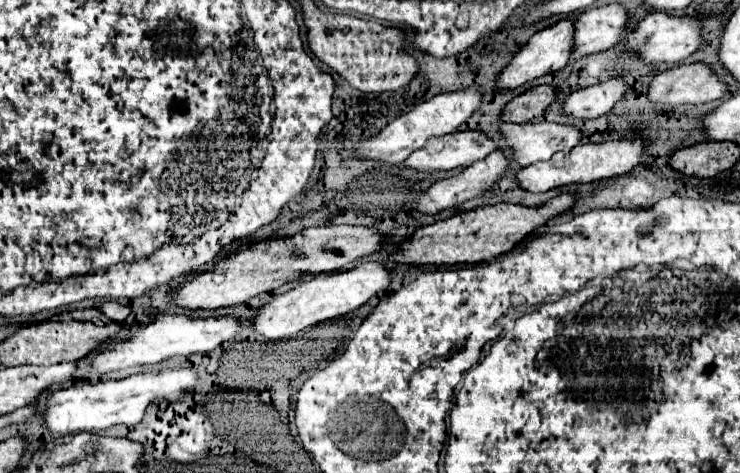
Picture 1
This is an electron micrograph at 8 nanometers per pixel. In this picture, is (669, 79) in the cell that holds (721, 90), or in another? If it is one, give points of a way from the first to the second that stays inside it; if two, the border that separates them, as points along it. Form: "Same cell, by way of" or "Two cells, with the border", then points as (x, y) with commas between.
Same cell, by way of (695, 92)

